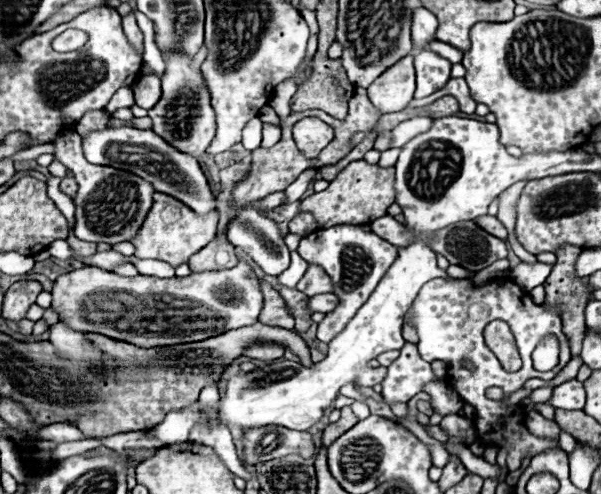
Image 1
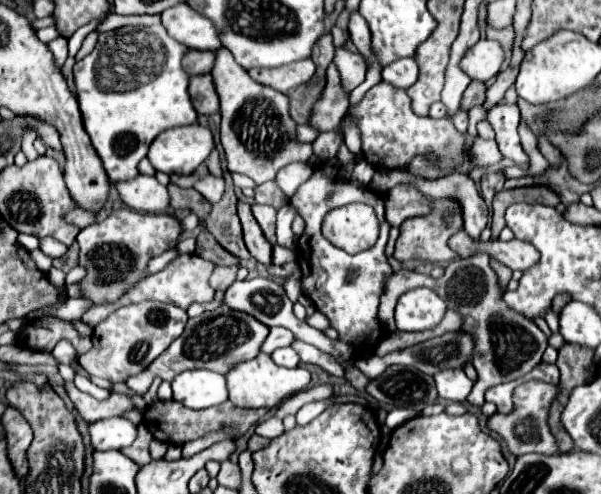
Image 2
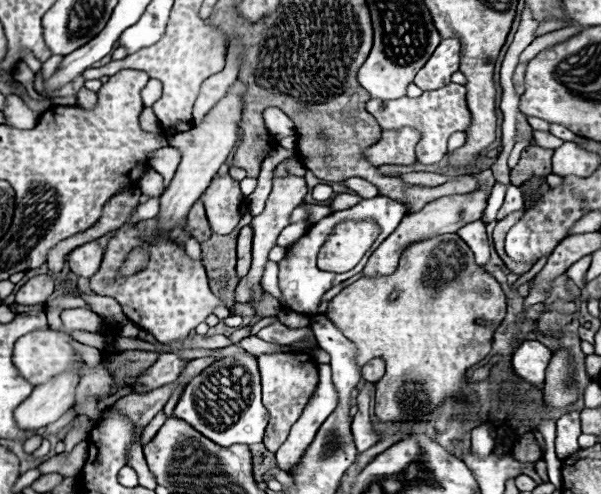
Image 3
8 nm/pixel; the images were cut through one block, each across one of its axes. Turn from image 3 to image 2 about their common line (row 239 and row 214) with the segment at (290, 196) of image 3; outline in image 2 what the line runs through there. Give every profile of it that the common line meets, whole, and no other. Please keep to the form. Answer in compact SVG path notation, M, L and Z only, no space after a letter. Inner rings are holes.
M254 204L254 206L252 206L254 218L258 220L264 236L266 236L272 244L276 244L276 232L274 232L274 228L276 228L276 212L278 212L278 210L276 210L274 206L260 206L260 204Z

